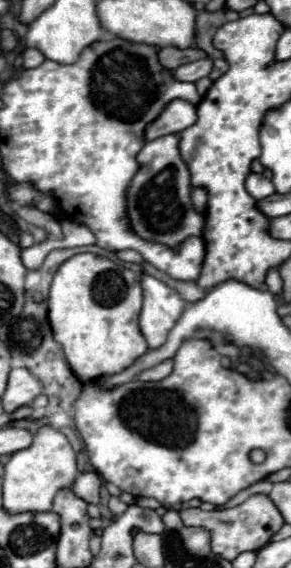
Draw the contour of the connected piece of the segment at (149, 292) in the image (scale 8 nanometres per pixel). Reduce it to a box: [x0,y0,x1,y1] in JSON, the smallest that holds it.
[139,275,187,349]

